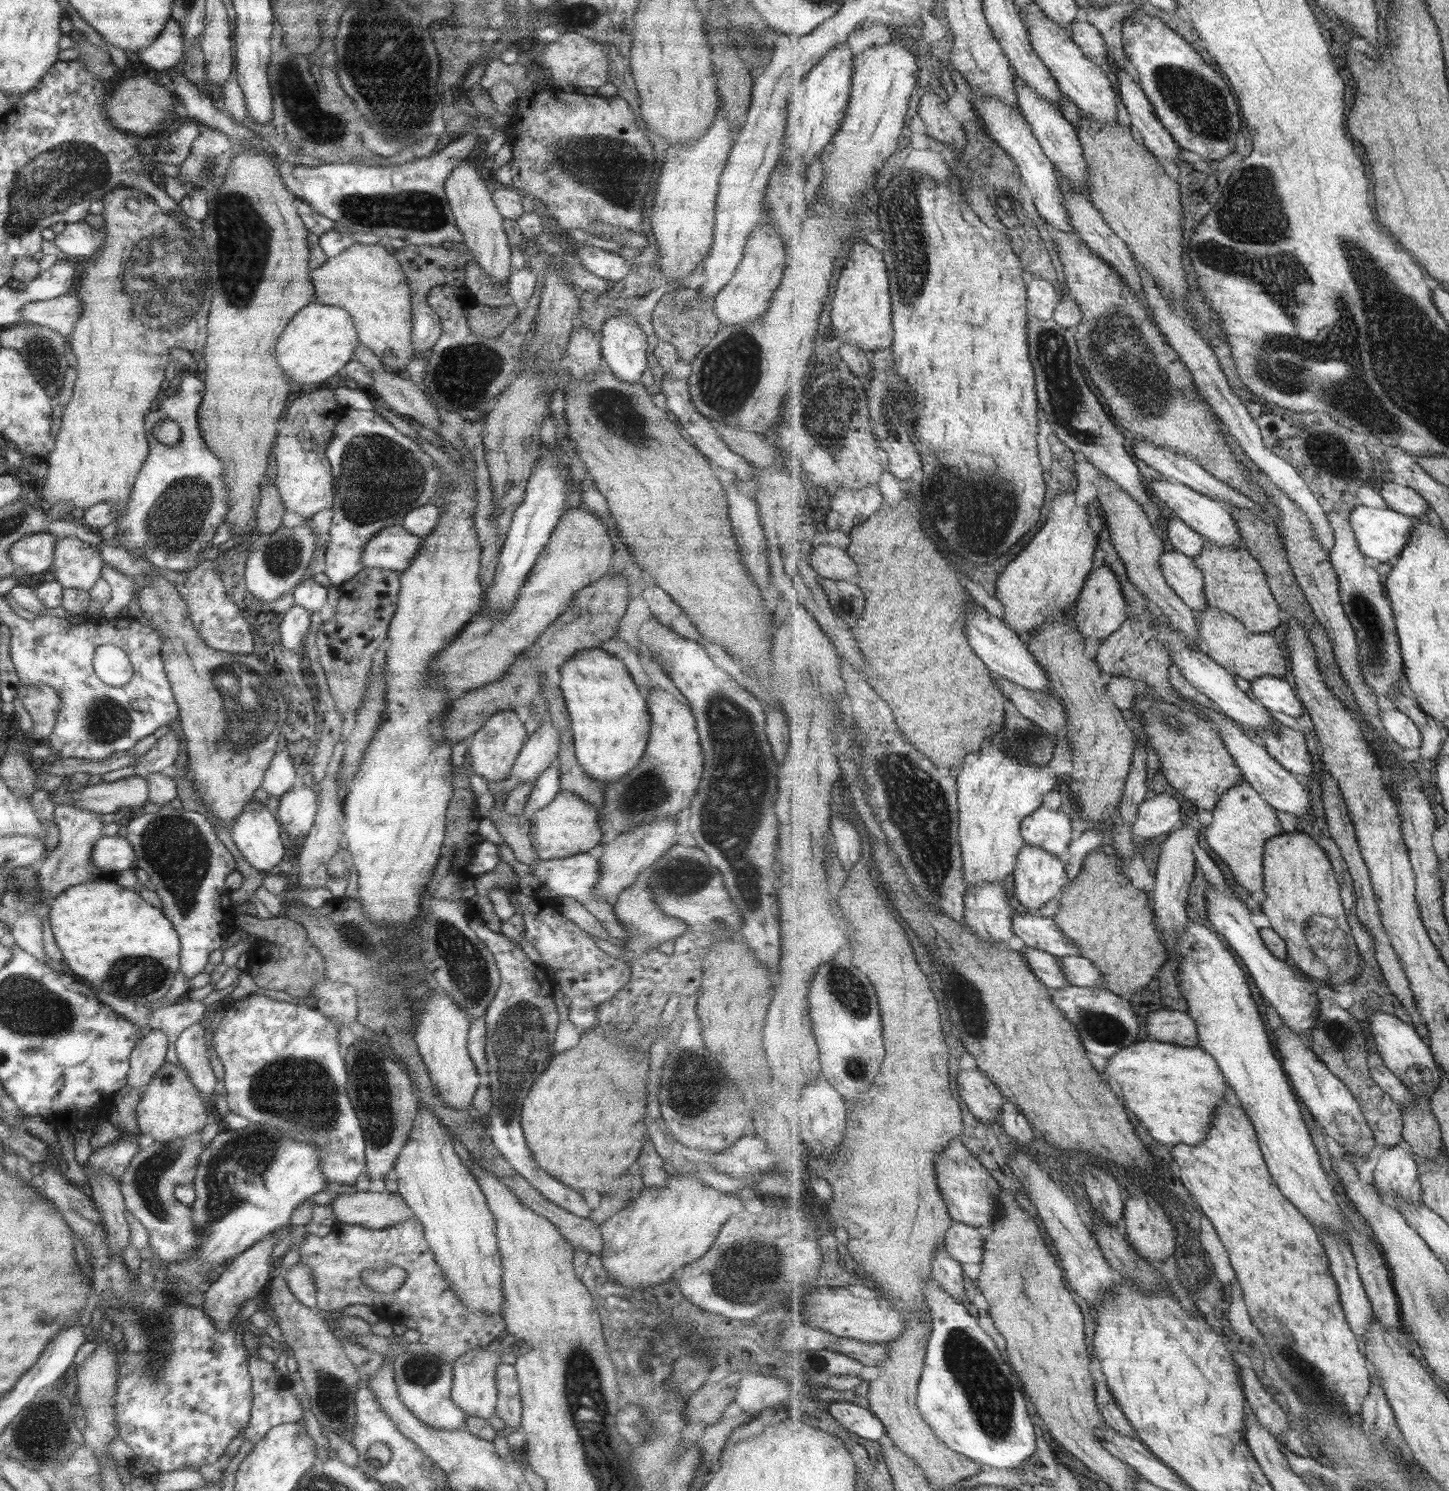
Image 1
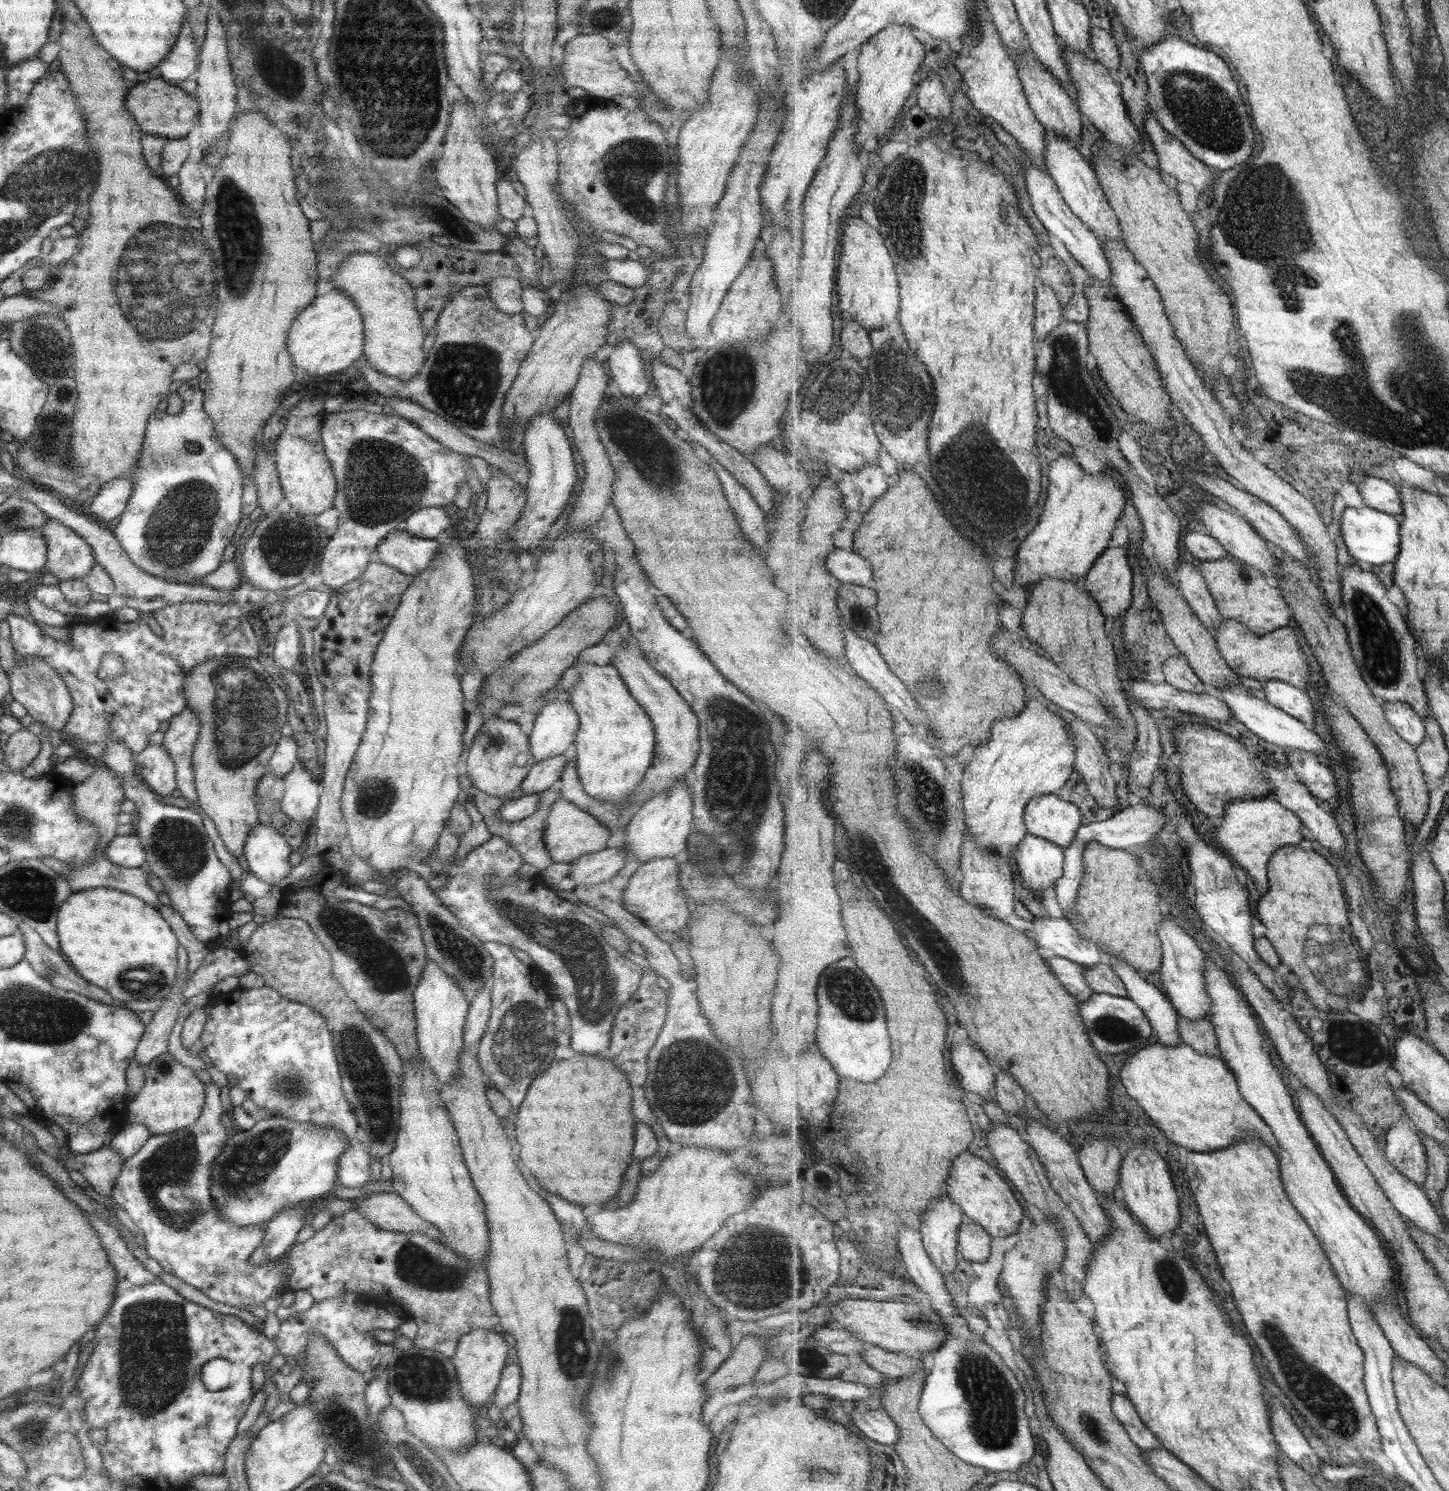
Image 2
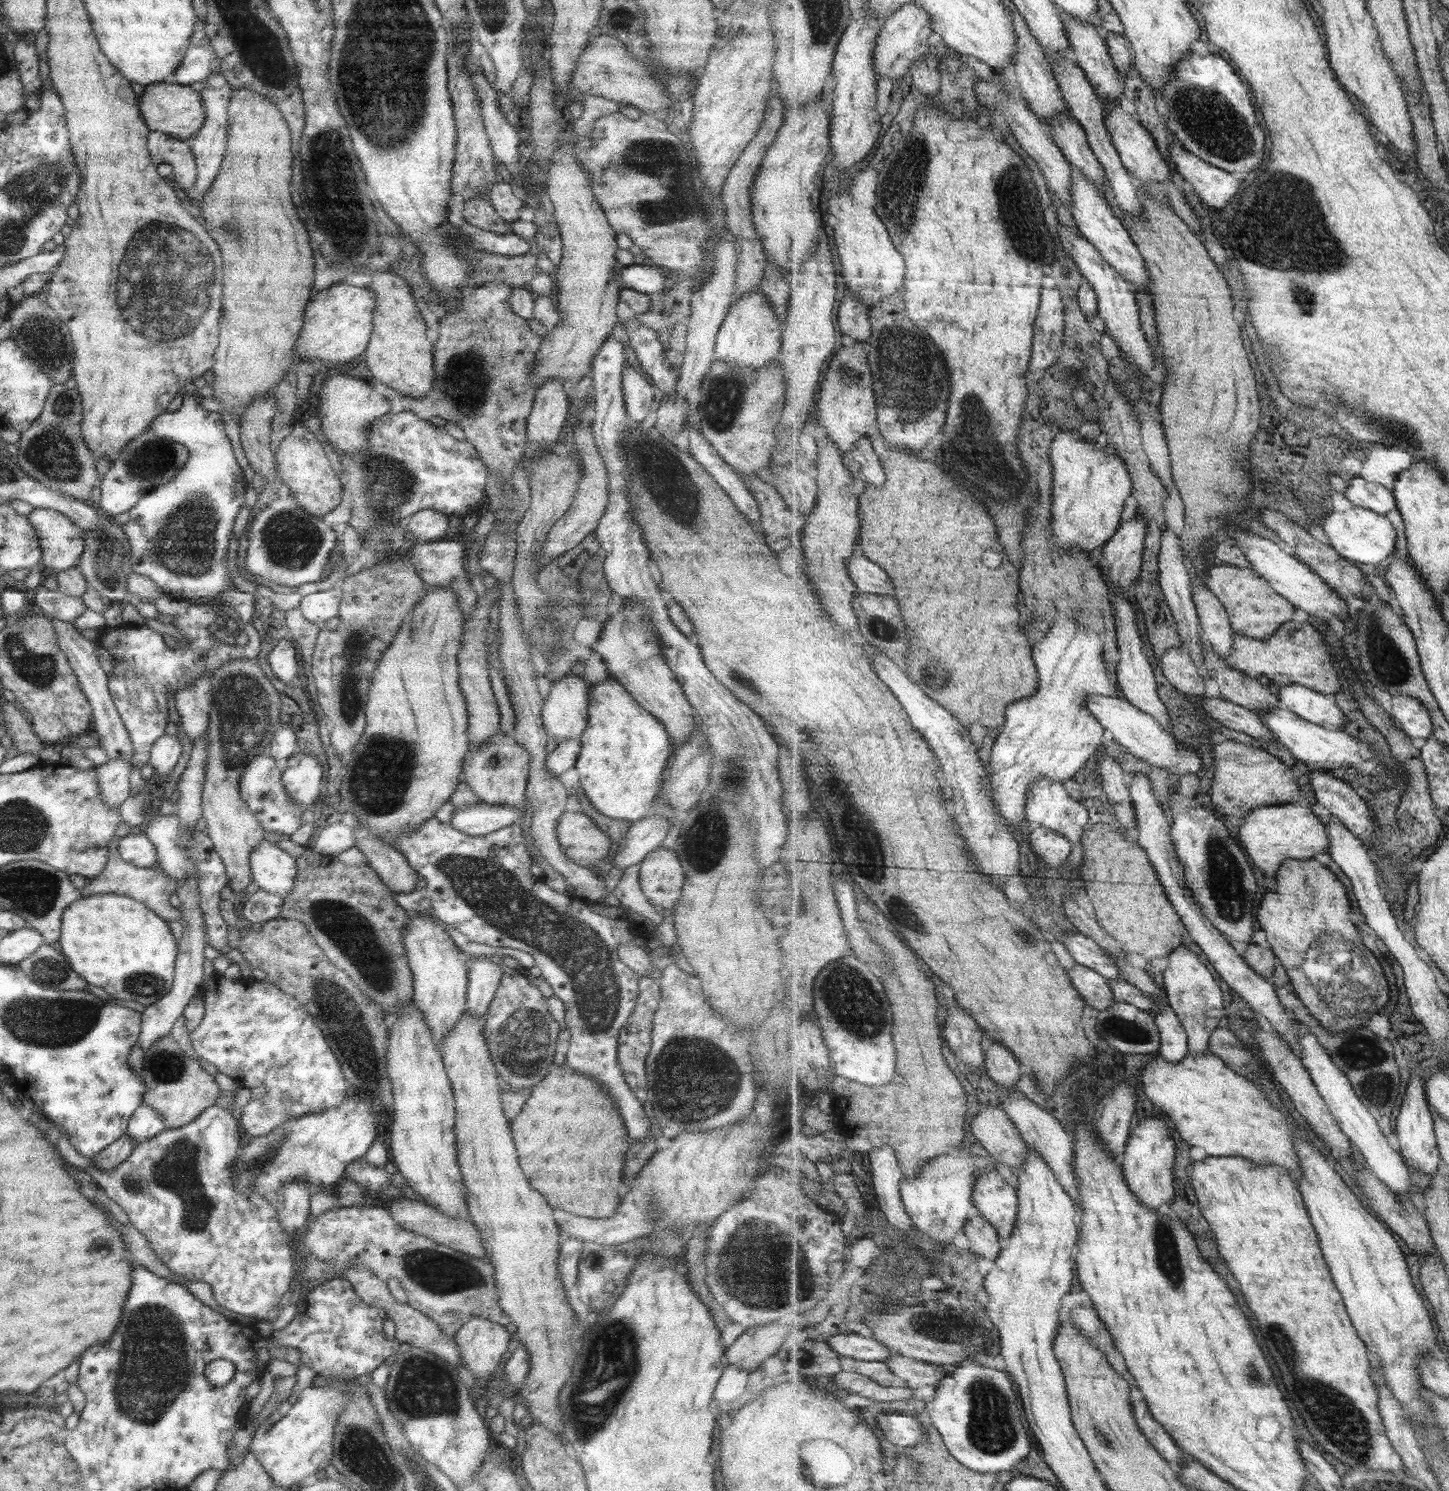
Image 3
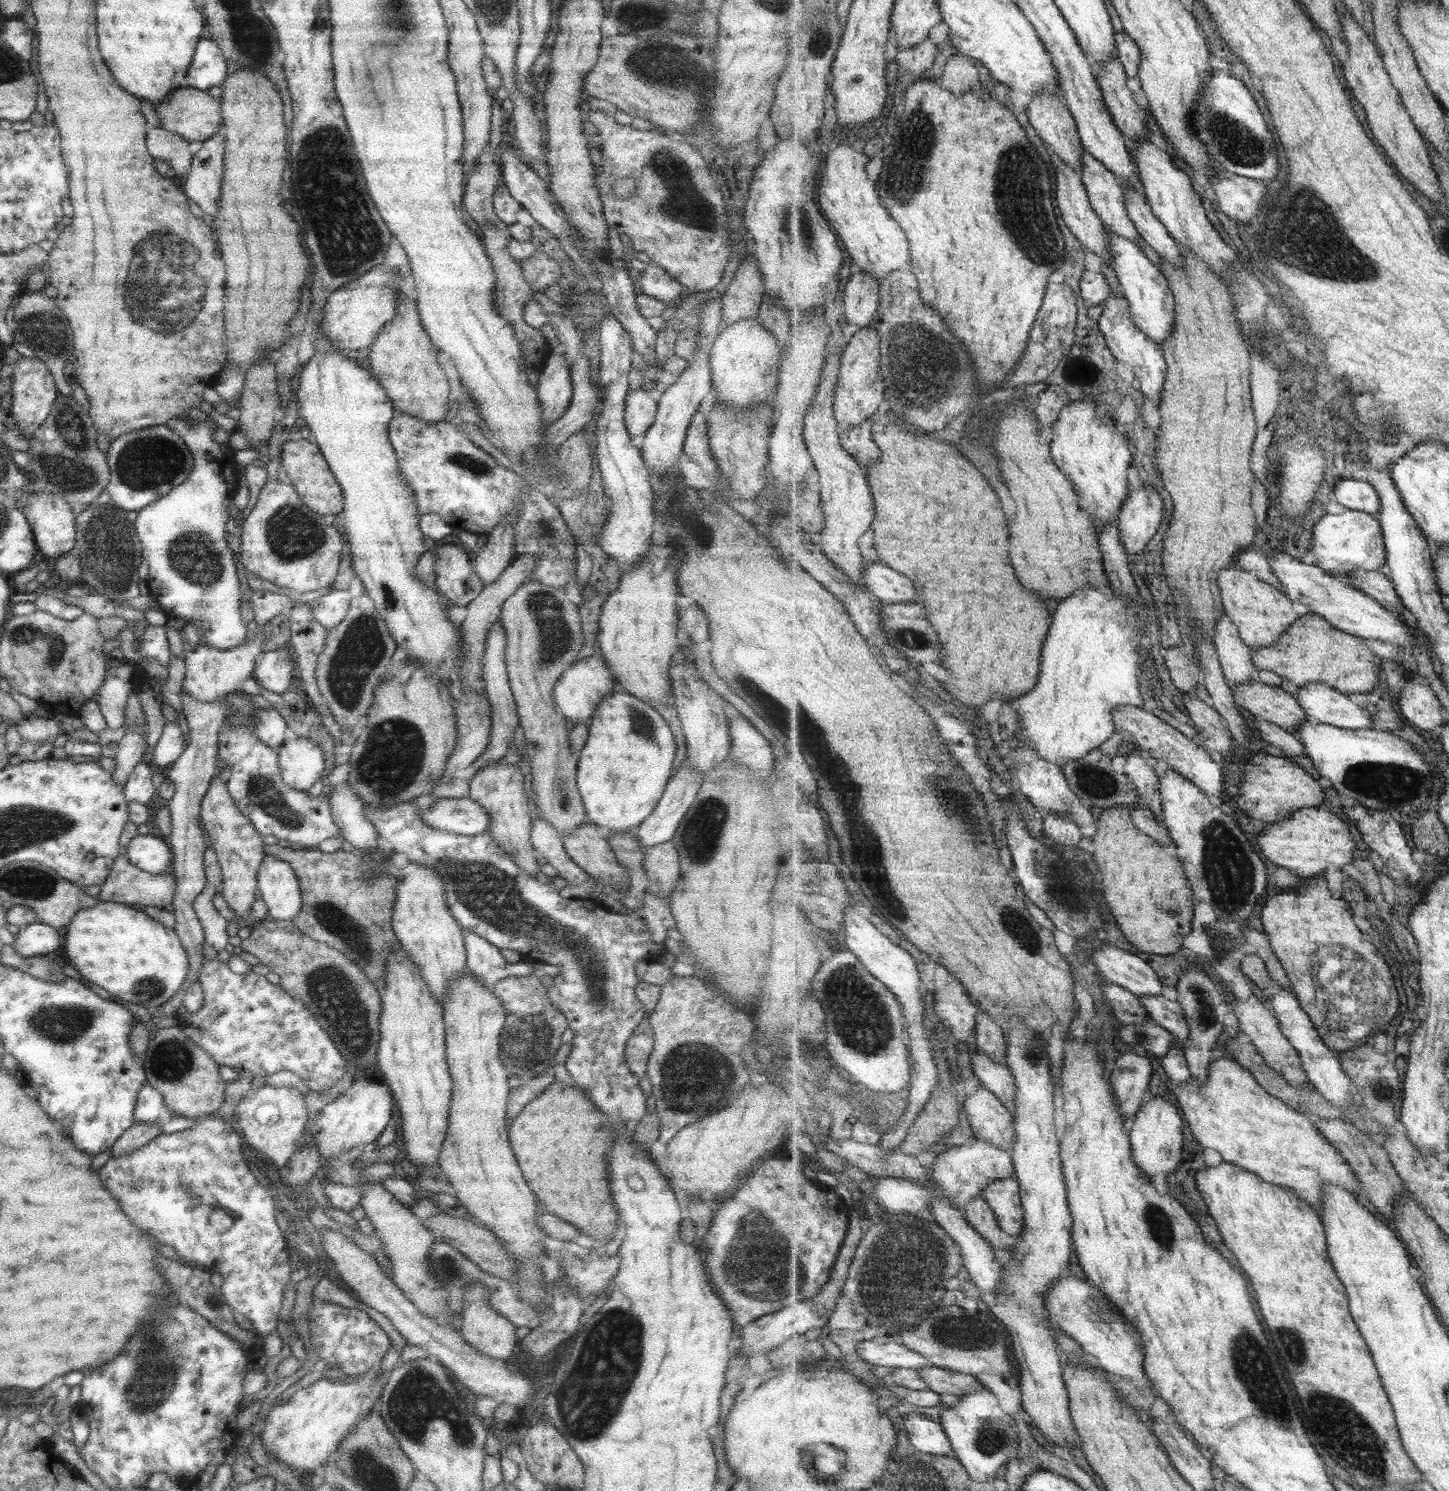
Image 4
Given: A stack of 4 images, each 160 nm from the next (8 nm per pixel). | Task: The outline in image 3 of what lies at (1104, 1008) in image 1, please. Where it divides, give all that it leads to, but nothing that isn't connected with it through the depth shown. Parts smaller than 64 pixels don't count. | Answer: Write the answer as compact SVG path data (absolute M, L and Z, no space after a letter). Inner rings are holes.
M1128 1002L1113 1003L1107 1010L1098 1011L1096 1016L1096 1032L1109 1046L1127 1054L1143 1054L1149 1057L1159 1054L1161 1032L1157 1028L1153 1014L1137 1008Z

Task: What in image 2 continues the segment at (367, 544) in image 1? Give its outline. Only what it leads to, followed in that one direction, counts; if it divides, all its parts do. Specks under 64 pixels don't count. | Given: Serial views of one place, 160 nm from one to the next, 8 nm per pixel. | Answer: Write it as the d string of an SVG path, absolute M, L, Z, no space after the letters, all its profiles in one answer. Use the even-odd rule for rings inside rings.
M405 530L391 531L376 546L376 554L381 564L413 577L433 562L439 545L435 539L420 539Z

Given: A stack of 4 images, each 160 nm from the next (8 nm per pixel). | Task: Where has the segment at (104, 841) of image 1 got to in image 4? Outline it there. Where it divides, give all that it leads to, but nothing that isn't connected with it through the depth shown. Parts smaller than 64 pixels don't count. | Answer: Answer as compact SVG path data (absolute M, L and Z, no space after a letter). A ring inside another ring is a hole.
M154 831L134 836L126 844L127 860L149 874L170 872L171 855L164 838Z

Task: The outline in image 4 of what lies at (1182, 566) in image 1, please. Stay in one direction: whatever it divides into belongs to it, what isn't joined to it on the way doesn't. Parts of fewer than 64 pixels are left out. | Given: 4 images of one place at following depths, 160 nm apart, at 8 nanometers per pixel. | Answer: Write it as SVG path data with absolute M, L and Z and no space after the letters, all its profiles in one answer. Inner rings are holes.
M1222 614L1214 631L1214 645L1229 686L1233 688L1247 681L1259 680L1259 670L1256 670L1253 660L1254 649L1242 639L1234 620Z

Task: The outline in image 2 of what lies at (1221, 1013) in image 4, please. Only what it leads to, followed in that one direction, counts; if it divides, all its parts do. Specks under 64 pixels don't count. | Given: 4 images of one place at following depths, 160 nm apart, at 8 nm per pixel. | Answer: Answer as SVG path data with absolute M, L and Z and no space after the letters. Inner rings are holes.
M1178 916L1169 917L1169 920L1163 922L1159 928L1159 939L1162 941L1164 952L1159 974L1167 996L1172 1000L1180 1016L1205 1019L1210 1015L1212 1007L1212 997L1207 992L1205 979L1207 959L1197 940L1190 935L1190 929Z

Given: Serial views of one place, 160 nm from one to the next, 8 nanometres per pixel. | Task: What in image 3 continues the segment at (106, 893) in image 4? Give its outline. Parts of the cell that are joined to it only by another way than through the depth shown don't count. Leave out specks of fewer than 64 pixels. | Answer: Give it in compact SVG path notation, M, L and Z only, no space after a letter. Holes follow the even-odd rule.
M119 823L116 826L113 838L111 838L107 845L107 861L103 865L99 874L88 878L87 884L78 888L80 896L83 898L89 898L89 896L94 894L123 895L127 898L131 898L131 900L135 900L135 902L143 902L143 906L147 906L151 912L159 916L159 918L161 918L165 923L175 921L181 923L179 912L177 912L177 909L172 908L168 902L170 895L176 889L174 881L155 868L139 868L129 864L128 862L123 862L123 859L119 858L117 850L119 839L127 836L130 833L127 832L129 829L130 827L125 826L125 824Z

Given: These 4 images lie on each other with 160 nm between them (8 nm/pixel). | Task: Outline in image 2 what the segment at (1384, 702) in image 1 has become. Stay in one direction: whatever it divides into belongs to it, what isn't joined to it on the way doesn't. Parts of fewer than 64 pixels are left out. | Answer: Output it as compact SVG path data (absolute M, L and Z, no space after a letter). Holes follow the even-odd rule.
M1386 701L1383 705L1386 717L1403 740L1410 742L1413 746L1418 746L1426 740L1425 718L1409 703Z

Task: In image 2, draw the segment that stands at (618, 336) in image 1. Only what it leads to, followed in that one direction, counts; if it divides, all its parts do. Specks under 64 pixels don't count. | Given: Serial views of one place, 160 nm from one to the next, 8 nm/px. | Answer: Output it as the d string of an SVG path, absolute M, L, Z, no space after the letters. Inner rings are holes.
M622 339L612 346L606 365L608 378L615 380L622 395L637 401L651 392L639 349L630 340Z

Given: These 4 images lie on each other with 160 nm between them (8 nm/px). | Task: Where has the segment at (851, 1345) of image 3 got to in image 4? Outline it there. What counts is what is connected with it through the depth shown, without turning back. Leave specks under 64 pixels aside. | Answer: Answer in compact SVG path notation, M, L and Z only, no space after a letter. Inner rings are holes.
M868 1339L855 1343L854 1347L856 1354L872 1365L917 1370L932 1365L922 1354L909 1350L906 1346L896 1344L891 1340L879 1343Z

